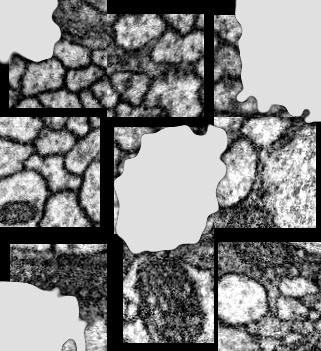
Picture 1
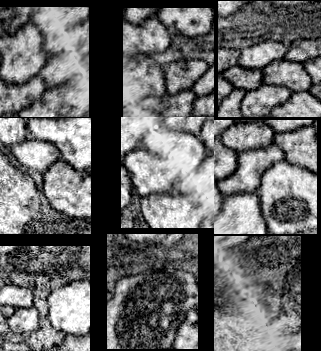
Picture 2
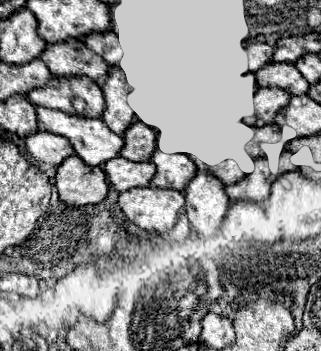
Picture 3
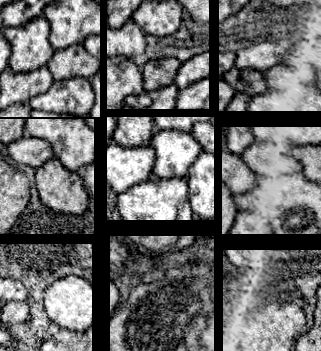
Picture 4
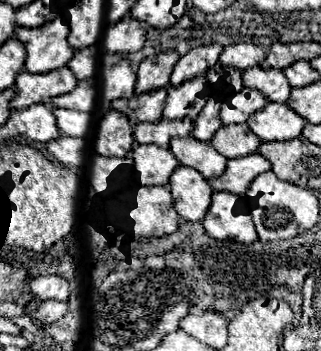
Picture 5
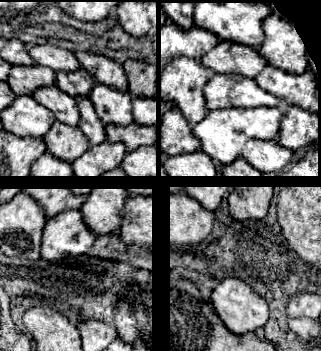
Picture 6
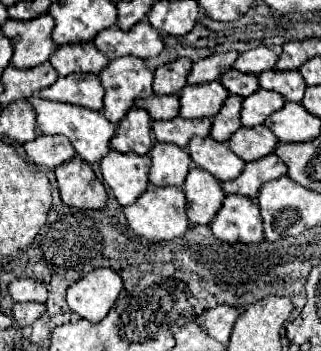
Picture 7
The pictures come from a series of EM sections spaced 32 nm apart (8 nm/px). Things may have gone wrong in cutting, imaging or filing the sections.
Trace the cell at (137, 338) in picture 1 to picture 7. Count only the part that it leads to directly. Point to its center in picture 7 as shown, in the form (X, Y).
(218, 321)

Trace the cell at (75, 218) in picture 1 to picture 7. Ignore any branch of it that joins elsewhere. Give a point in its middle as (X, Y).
(239, 221)

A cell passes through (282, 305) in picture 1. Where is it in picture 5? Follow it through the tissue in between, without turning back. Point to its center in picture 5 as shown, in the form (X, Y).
(48, 312)

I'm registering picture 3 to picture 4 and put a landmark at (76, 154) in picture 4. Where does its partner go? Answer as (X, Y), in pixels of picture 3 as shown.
(95, 152)

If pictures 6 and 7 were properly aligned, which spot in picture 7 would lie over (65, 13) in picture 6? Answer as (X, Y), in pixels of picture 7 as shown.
(243, 14)

